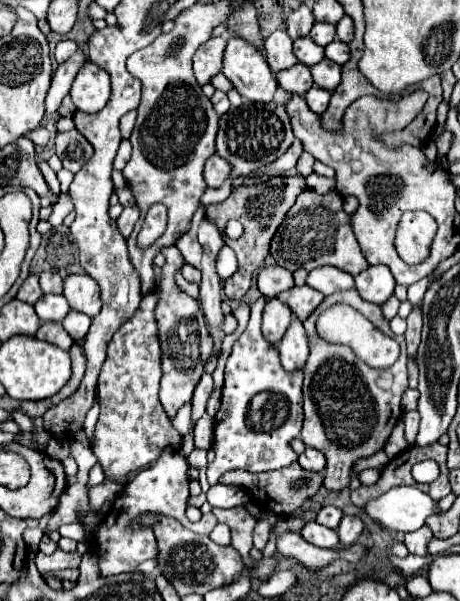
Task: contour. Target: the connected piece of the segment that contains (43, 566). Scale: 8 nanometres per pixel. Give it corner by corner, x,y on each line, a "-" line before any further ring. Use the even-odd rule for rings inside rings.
57,549
51,555
45,555
41,551
35,555
35,565
37,565
37,569
41,573
69,569
69,567
79,567
79,563
81,563
81,555
79,553
65,553
61,549

